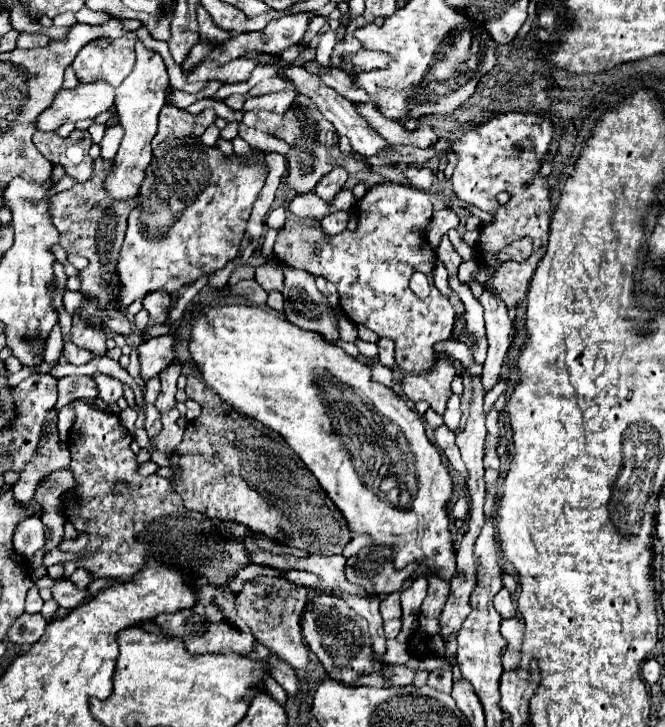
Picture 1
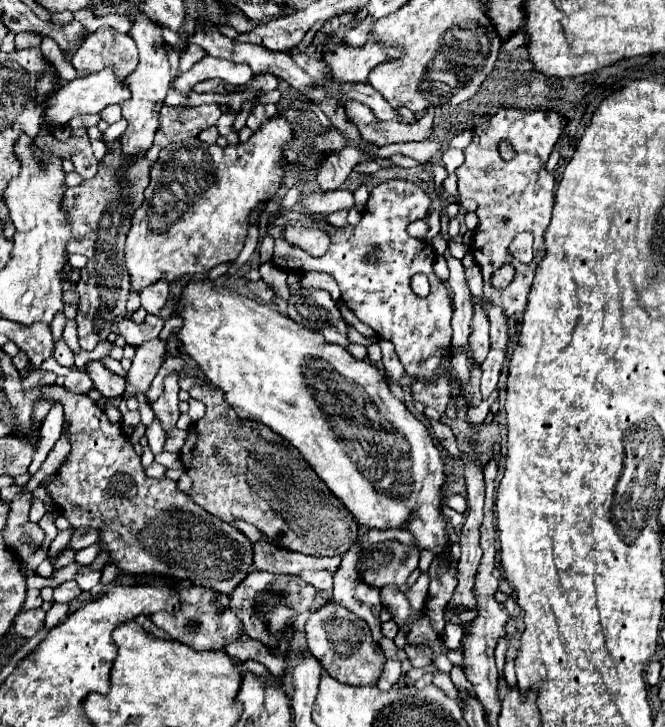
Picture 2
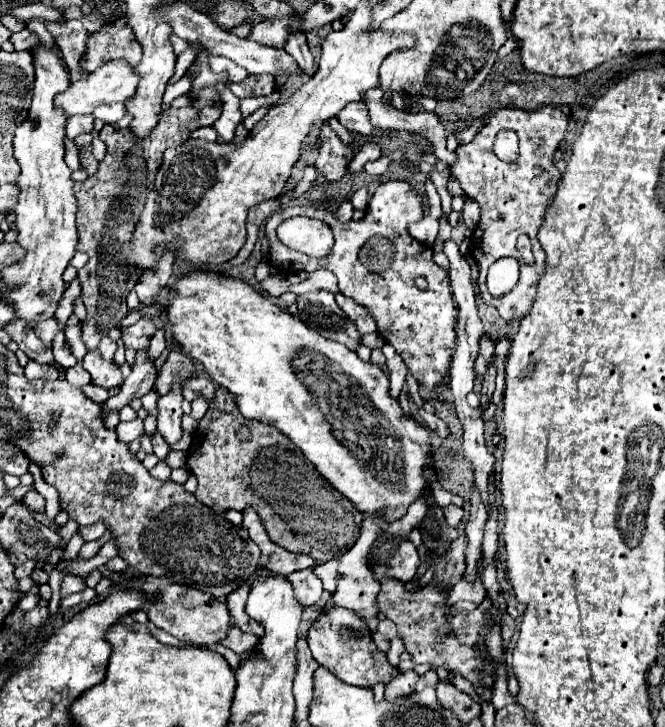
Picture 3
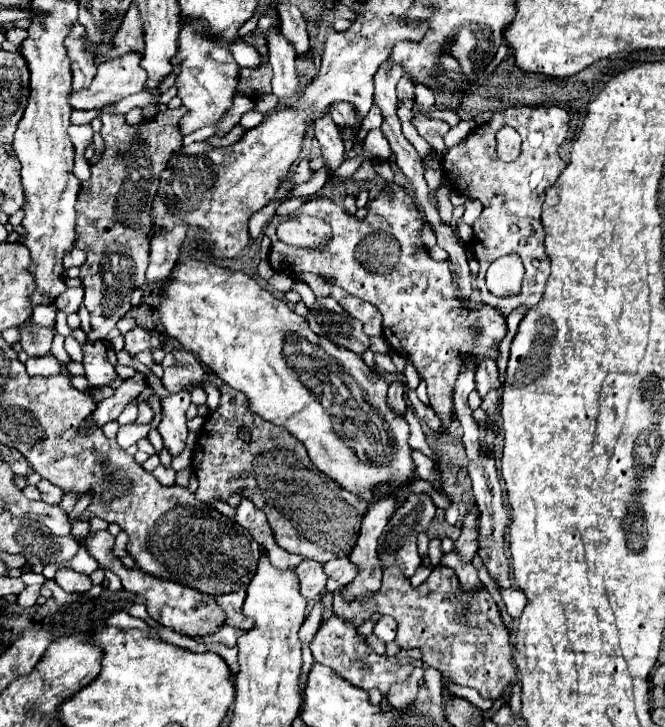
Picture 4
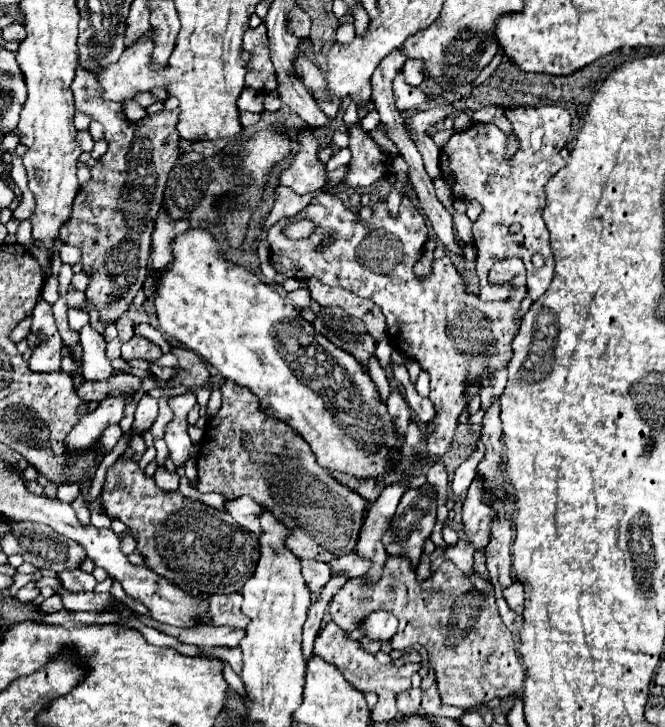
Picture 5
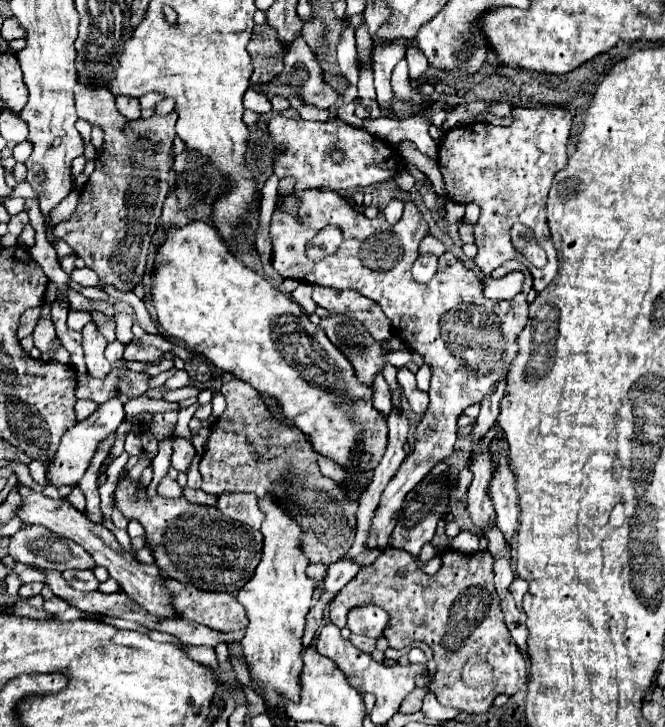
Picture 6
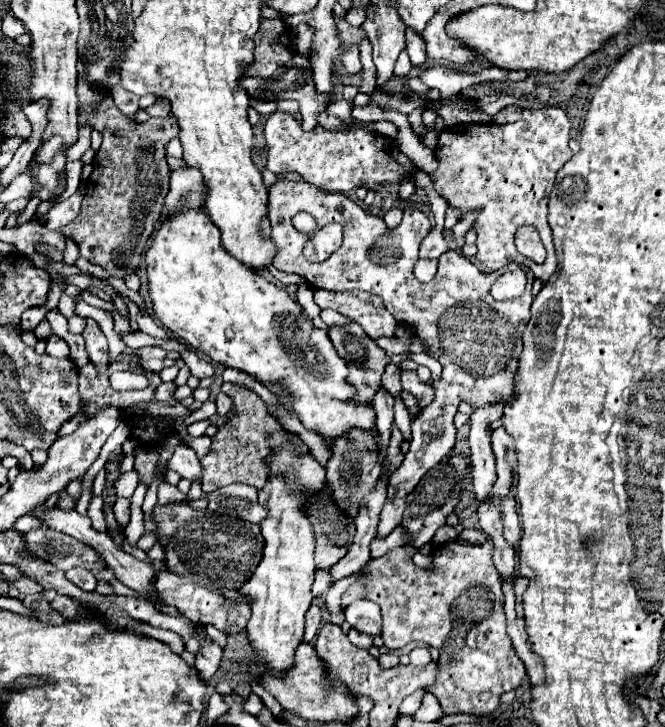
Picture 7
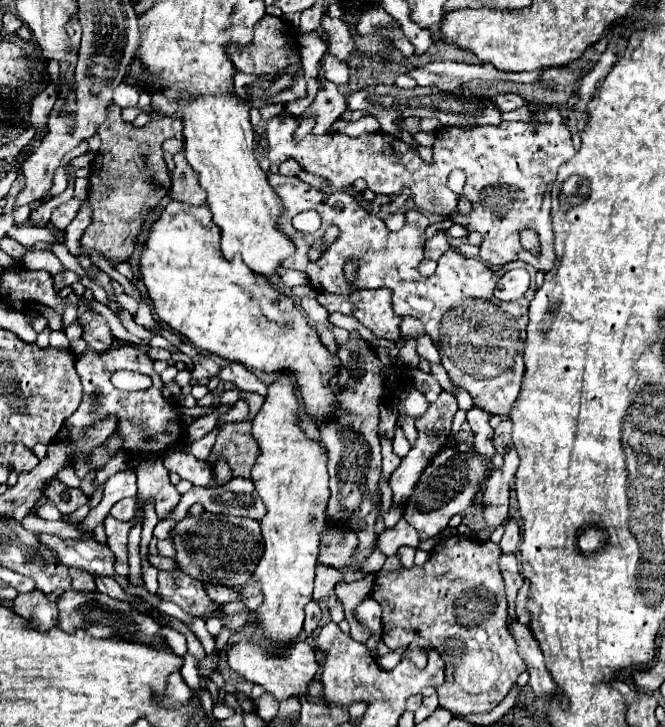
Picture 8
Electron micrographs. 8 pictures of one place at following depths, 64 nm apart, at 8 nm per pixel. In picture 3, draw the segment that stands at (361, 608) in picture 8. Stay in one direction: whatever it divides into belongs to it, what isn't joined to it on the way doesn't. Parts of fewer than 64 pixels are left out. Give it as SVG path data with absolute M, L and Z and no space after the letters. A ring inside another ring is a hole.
M388 618L380 620L376 632L380 632L386 640L392 640L392 638L396 638L396 624L392 624L392 620L388 620Z

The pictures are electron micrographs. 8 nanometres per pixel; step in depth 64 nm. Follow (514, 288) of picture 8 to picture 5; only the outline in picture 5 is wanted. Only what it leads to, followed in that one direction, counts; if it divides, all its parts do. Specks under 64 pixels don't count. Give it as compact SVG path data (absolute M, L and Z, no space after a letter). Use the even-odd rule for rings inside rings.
M540 106L540 108L506 108L506 116L512 122L512 134L518 140L518 150L516 154L512 154L512 158L506 158L506 146L508 146L508 138L510 134L502 132L498 126L494 124L472 124L468 130L462 132L454 132L446 144L446 148L442 150L440 156L440 170L442 170L442 178L452 186L452 196L458 200L478 200L482 204L482 214L480 218L474 222L474 246L478 250L478 258L476 258L476 272L479 277L479 297L484 301L508 300L514 288L504 288L500 284L490 284L488 282L488 273L490 268L494 266L496 260L500 258L508 258L508 256L520 256L522 262L526 264L528 270L528 294L532 296L532 300L538 300L550 286L552 276L554 276L554 256L552 256L552 246L550 246L550 238L548 238L548 228L542 220L542 210L544 210L544 186L548 184L548 180L560 170L564 168L564 158L560 156L560 150L566 146L568 136L570 136L570 112L560 108L560 106ZM518 222L522 226L520 234L512 236L508 232L508 226ZM534 252L540 252L546 260L544 268L534 268L530 262L530 256Z

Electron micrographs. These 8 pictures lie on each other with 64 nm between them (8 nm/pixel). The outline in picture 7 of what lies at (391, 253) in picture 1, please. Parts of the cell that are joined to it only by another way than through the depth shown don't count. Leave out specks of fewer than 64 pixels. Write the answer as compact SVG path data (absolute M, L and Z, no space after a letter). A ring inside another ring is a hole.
M280 178L280 182L272 184L269 191L268 216L272 228L271 238L274 238L274 242L278 246L278 256L274 260L274 266L278 270L300 274L314 290L326 288L326 290L344 292L344 290L358 288L358 290L364 290L370 294L378 294L384 300L384 306L392 312L392 316L402 324L410 324L416 330L416 336L420 340L424 340L424 344L430 348L432 356L442 364L442 380L434 382L434 388L436 388L434 402L428 404L418 414L418 418L412 422L410 450L404 456L400 468L388 478L388 498L386 498L386 504L382 508L380 524L378 524L378 538L384 538L400 524L402 512L406 508L406 496L412 492L412 488L416 488L420 478L432 466L436 466L442 458L448 456L448 452L452 452L454 440L456 440L454 414L458 412L458 404L464 400L464 402L470 402L474 408L482 408L488 404L508 404L514 400L514 396L516 396L514 394L514 378L518 372L518 362L520 362L518 358L522 352L522 332L530 320L530 302L526 302L526 308L498 308L496 306L498 302L490 296L490 286L496 282L498 274L496 272L482 272L476 264L472 264L468 258L464 258L462 254L458 254L454 250L448 250L444 256L440 256L440 266L438 266L434 280L430 280L428 284L422 284L414 276L412 270L414 270L414 264L418 262L420 242L430 232L430 220L418 208L406 208L403 212L403 222L400 224L400 258L374 258L372 256L376 252L374 244L382 236L392 234L392 230L390 228L386 230L386 224L382 218L366 214L354 200L350 200L348 196L344 196L340 192L329 192L316 188L312 184L306 184L306 182L288 182L288 180ZM302 210L310 212L318 220L318 228L322 228L330 222L338 222L344 228L344 244L330 258L326 258L326 262L310 264L302 256L304 244L308 242L310 234L296 232L296 228L290 222L292 216L302 212Z

